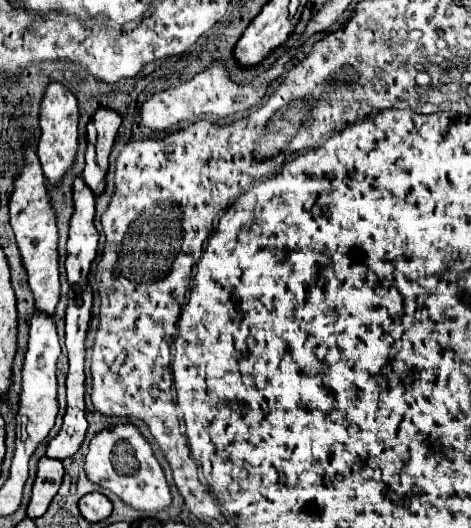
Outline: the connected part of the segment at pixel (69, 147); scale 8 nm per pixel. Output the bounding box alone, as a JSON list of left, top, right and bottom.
[38,83,78,185]

